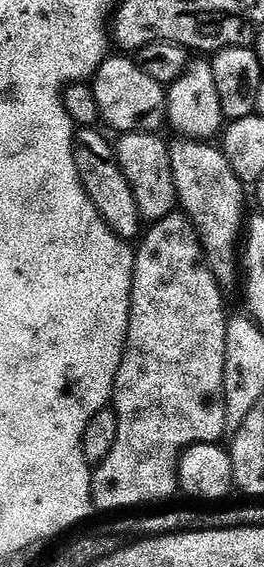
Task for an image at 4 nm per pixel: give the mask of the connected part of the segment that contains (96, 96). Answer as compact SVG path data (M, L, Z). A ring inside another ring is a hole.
M110 55L97 68L97 76L92 78L93 101L101 112L101 117L117 132L157 133L160 125L167 121L167 89L155 83L151 75L147 75L137 66L136 60L125 55Z

